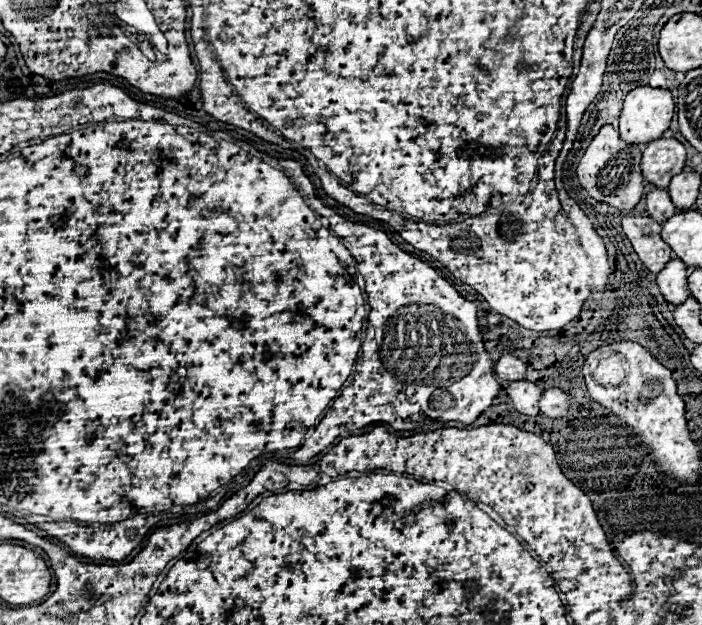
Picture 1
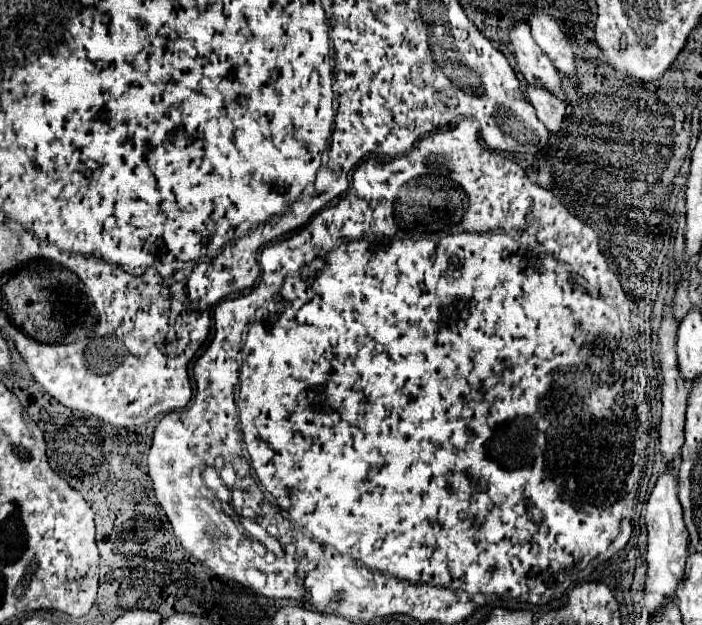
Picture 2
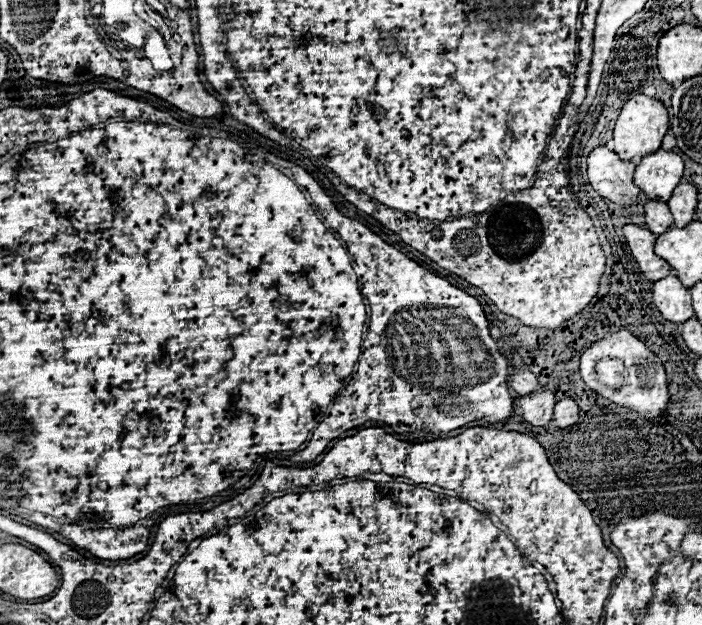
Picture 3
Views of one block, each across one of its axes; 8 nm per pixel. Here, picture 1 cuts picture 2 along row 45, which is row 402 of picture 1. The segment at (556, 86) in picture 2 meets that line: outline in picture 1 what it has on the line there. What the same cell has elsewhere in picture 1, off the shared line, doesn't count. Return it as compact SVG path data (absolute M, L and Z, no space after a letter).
M518 380L518 382L510 382L506 388L506 394L514 406L514 410L518 410L520 414L526 416L538 416L540 408L538 408L538 400L542 390L528 382L528 380Z

